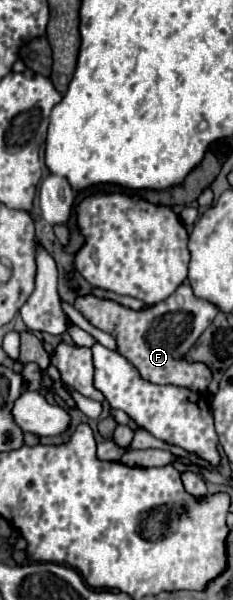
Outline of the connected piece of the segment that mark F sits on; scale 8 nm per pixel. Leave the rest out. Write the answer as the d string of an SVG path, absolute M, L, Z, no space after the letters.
M185 281L169 299L151 305L145 311L133 311L123 307L111 299L77 297L75 307L99 329L111 333L117 339L119 353L127 355L127 359L139 369L143 379L159 385L179 385L191 391L205 393L211 381L211 371L203 367L203 363L185 363L183 355L191 349L191 345L199 339L199 335L209 327L209 323L217 315L217 307L205 299L193 295L191 285Z

